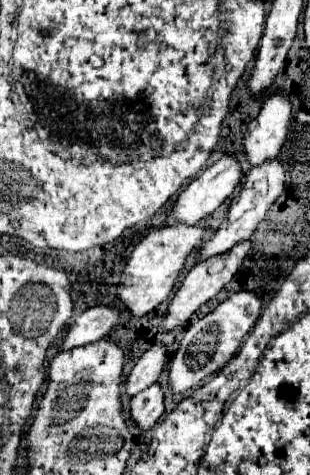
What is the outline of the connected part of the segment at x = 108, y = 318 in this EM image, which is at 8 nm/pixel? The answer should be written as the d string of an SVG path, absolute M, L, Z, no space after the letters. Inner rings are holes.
M98 305L98 307L86 309L82 315L78 315L74 319L70 329L58 343L58 349L64 351L64 349L78 347L78 345L88 345L88 343L100 341L120 321L120 317L122 317L122 311L116 307Z

